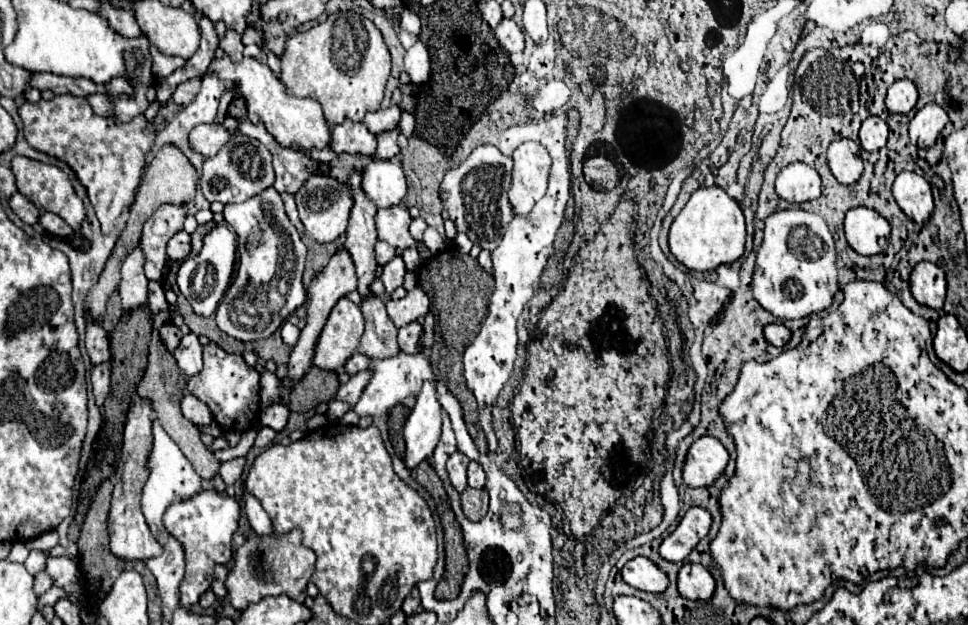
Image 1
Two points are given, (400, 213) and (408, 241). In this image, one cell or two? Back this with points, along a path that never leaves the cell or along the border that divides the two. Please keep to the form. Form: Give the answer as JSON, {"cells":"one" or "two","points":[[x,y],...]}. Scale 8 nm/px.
{"cells":"one","points":[[398,228]]}

